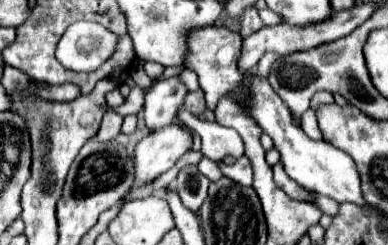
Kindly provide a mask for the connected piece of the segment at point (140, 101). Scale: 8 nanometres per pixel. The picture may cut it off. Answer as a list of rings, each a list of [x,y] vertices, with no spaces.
[[[129,76],[126,78],[123,83],[127,84],[130,87],[130,95],[127,97],[126,101],[115,108],[108,106],[108,109],[115,110],[115,112],[121,114],[123,117],[131,114],[138,114],[139,111],[144,106],[144,96],[145,93],[139,86],[135,84],[133,79]]]

